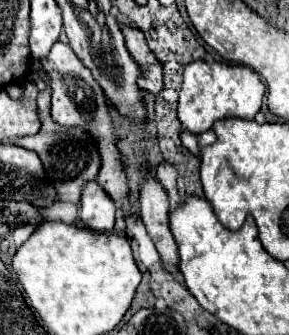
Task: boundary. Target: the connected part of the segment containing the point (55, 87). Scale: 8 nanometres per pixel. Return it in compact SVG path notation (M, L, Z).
M56 42L52 46L50 56L42 60L42 68L52 78L52 120L62 126L76 126L94 140L94 146L98 148L98 154L102 158L102 166L96 176L96 182L122 212L130 212L132 204L130 204L128 178L126 178L122 156L120 156L118 138L114 134L116 130L112 124L112 116L110 116L106 96L100 84L94 80L92 72L80 62L80 58L72 52L72 48L62 42Z

